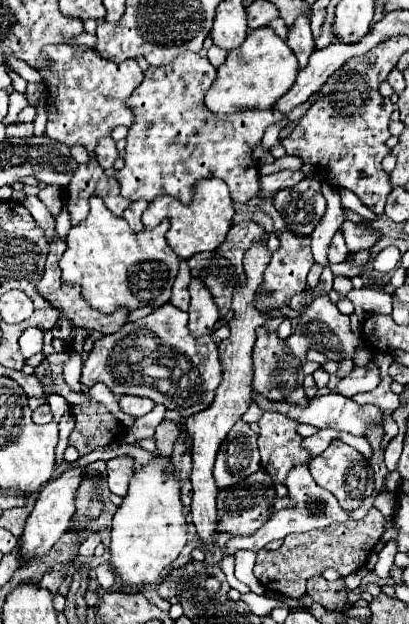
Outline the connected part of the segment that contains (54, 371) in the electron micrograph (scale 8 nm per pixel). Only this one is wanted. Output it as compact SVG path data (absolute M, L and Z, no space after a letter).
M52 353L52 355L46 357L46 361L50 365L50 379L52 379L52 385L54 385L54 393L62 395L70 403L70 409L72 409L76 420L75 428L70 433L68 443L78 449L80 456L84 456L86 453L90 453L92 449L96 449L100 445L108 445L114 439L118 439L124 433L124 427L114 419L112 413L108 413L108 409L104 405L100 405L94 399L88 399L84 393L70 391L70 387L64 383L64 377L62 377L62 365L68 361L68 357L70 357L68 353Z

